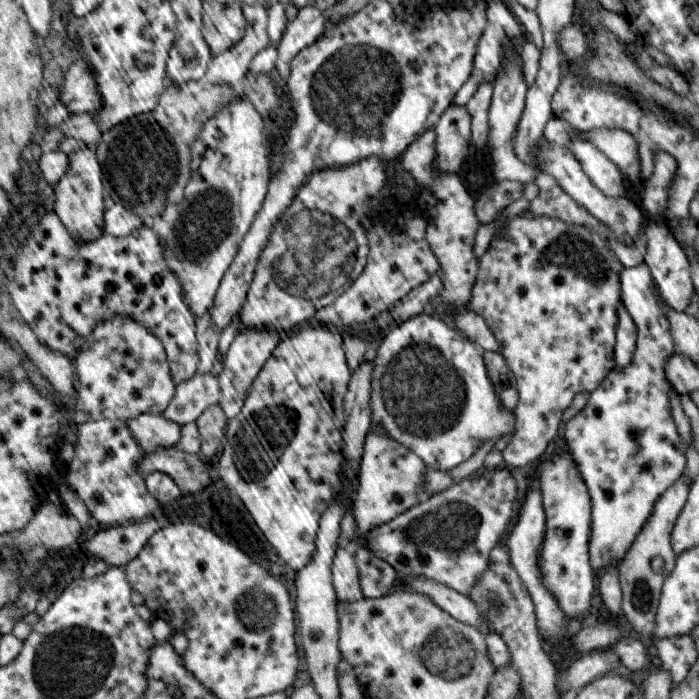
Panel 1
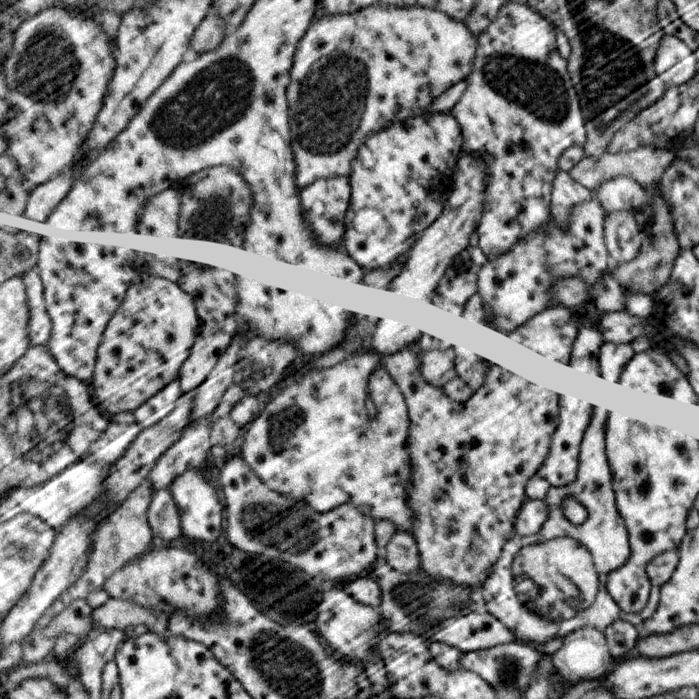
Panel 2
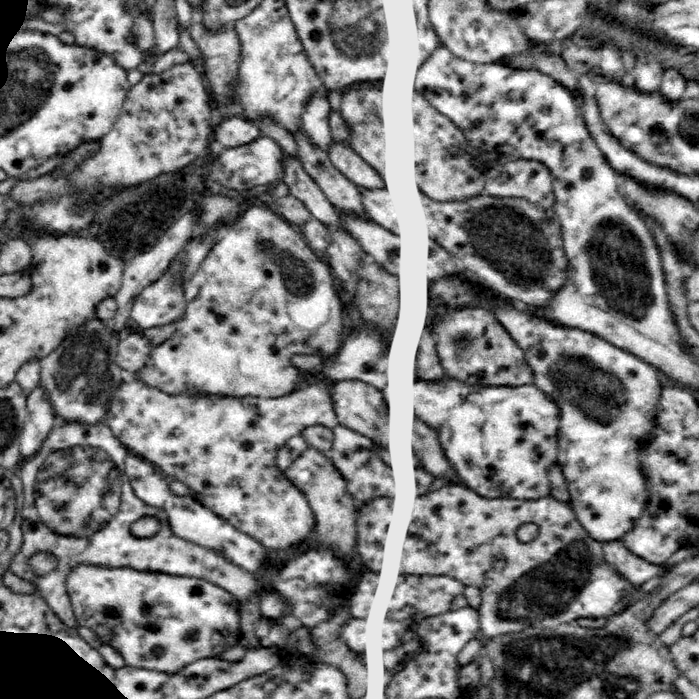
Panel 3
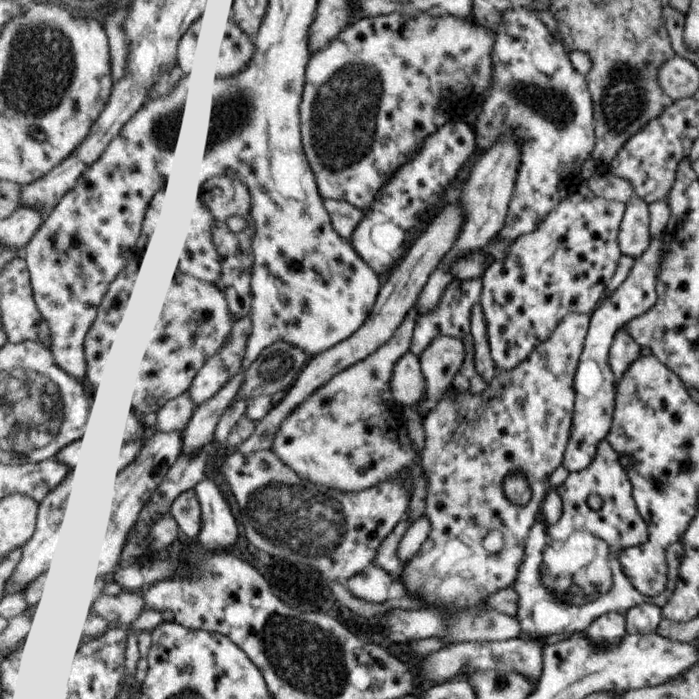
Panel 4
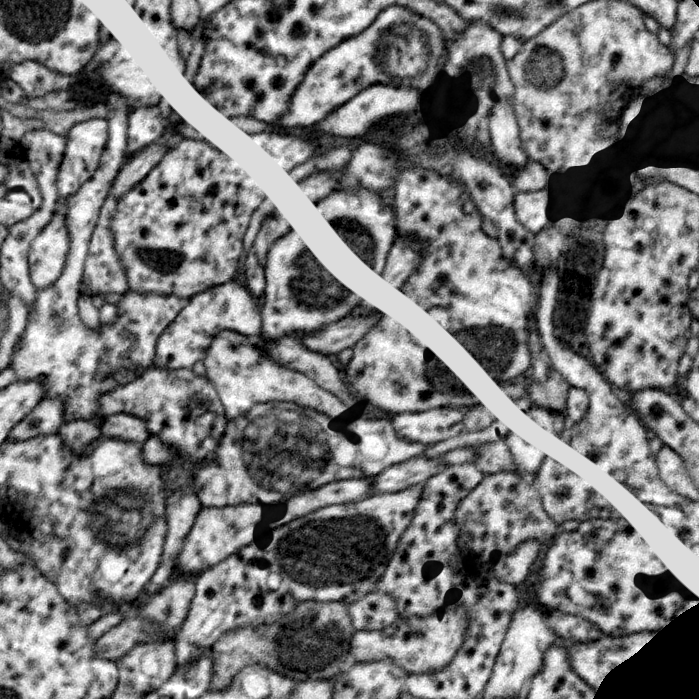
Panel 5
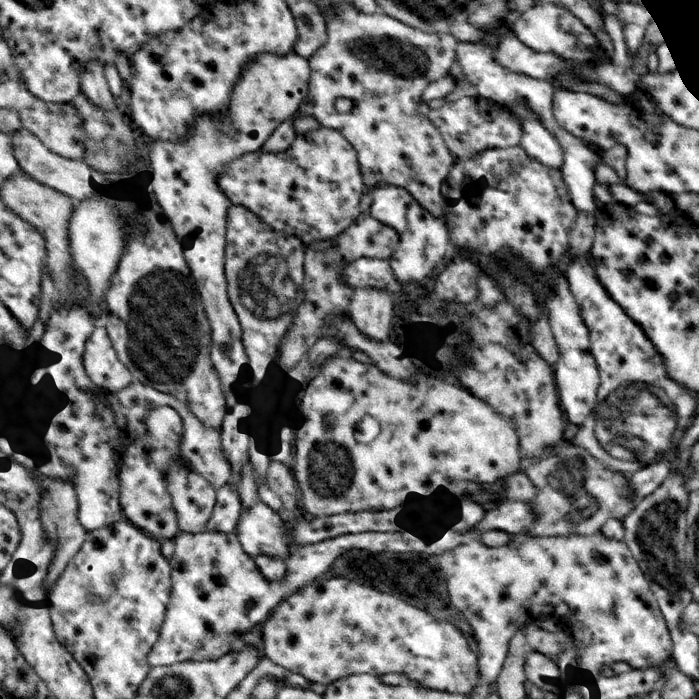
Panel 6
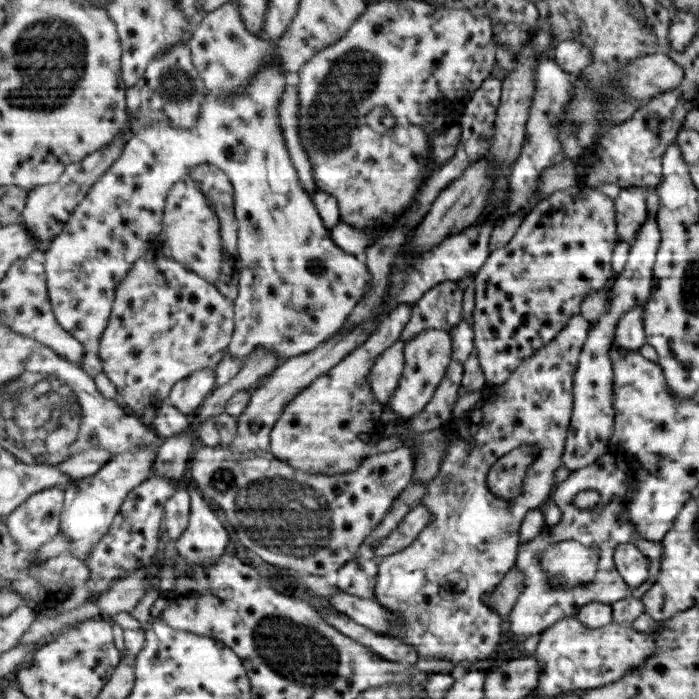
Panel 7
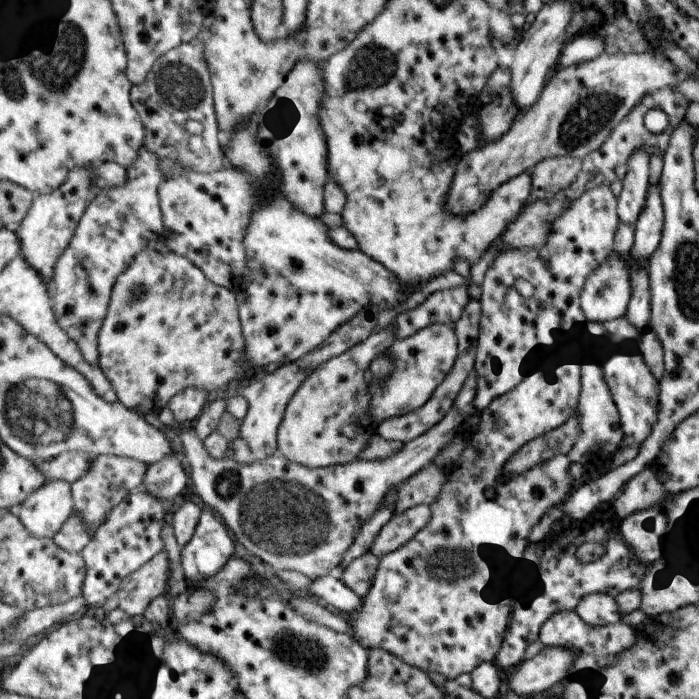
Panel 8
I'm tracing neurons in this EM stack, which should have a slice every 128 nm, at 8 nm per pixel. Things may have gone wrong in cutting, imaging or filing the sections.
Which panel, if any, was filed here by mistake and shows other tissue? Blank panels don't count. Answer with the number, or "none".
none

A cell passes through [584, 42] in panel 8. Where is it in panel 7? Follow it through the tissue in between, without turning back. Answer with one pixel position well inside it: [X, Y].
[570, 55]

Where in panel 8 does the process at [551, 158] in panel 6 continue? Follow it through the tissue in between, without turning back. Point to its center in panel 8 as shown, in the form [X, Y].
[636, 185]

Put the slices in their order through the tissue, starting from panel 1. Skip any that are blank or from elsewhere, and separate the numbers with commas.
1, 5, 6, 3, 2, 4, 7, 8

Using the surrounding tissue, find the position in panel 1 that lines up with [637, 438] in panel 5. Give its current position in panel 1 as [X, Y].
[103, 516]

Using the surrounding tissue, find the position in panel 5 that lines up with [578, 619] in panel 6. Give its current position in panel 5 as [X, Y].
[611, 81]

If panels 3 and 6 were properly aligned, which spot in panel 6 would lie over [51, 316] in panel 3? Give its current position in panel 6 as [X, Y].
[541, 569]

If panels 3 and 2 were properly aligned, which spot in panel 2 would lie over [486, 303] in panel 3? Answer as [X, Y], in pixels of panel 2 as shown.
[275, 228]

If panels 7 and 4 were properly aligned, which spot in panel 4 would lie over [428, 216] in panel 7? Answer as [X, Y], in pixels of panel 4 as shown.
[439, 219]

